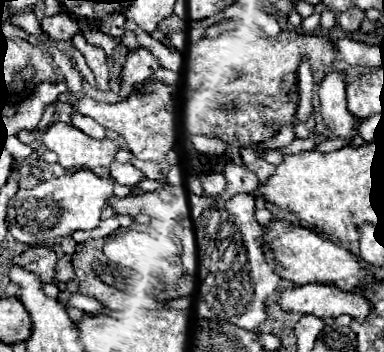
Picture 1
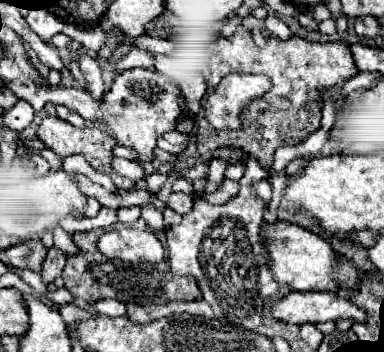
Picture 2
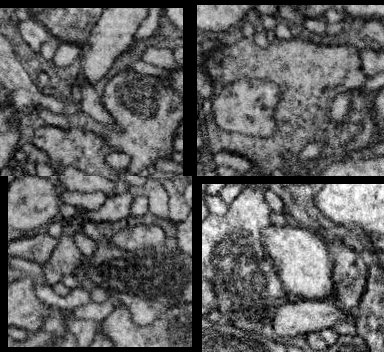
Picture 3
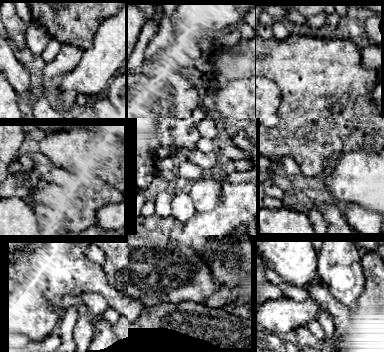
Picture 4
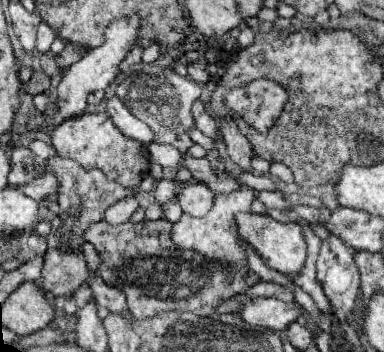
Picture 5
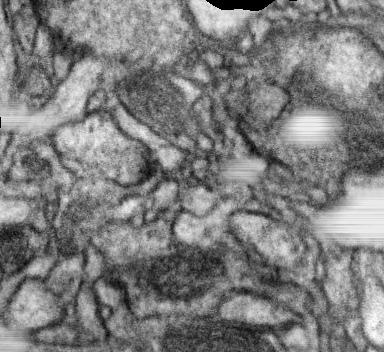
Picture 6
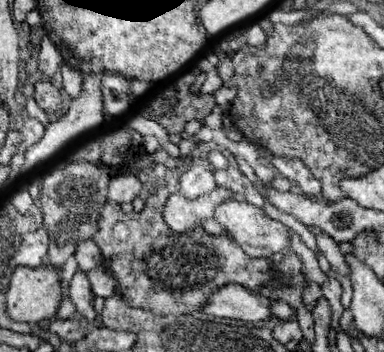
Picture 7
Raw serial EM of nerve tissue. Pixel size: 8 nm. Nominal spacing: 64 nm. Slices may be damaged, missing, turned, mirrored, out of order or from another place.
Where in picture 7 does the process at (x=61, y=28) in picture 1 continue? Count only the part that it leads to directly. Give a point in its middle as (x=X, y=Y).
(x=50, y=60)

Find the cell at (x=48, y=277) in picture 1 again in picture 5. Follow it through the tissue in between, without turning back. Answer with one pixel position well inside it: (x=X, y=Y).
(x=11, y=252)

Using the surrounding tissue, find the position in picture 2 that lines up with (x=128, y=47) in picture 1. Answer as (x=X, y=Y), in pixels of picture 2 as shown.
(x=114, y=41)

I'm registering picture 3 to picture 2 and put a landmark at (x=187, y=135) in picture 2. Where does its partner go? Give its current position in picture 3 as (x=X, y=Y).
(x=177, y=142)

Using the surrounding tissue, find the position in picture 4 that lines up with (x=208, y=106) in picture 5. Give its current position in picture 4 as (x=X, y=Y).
(x=210, y=106)

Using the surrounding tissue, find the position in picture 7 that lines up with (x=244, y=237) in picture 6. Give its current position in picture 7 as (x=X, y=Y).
(x=238, y=229)

